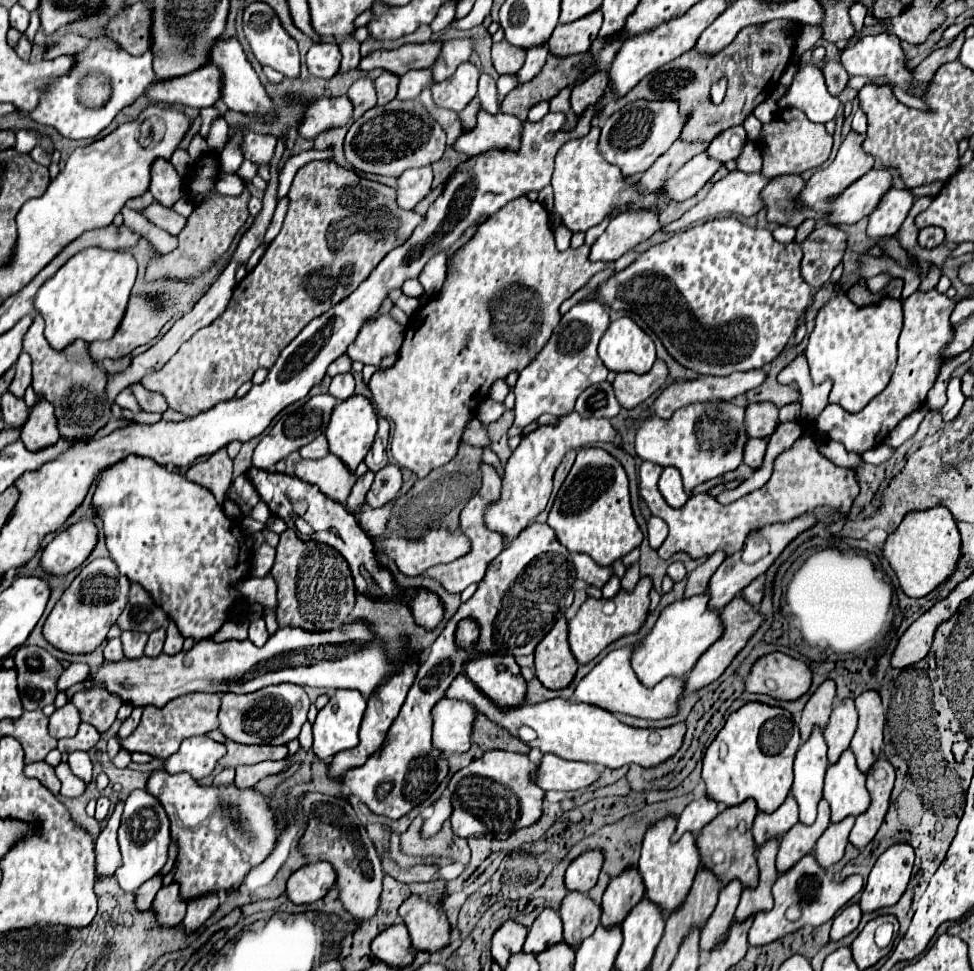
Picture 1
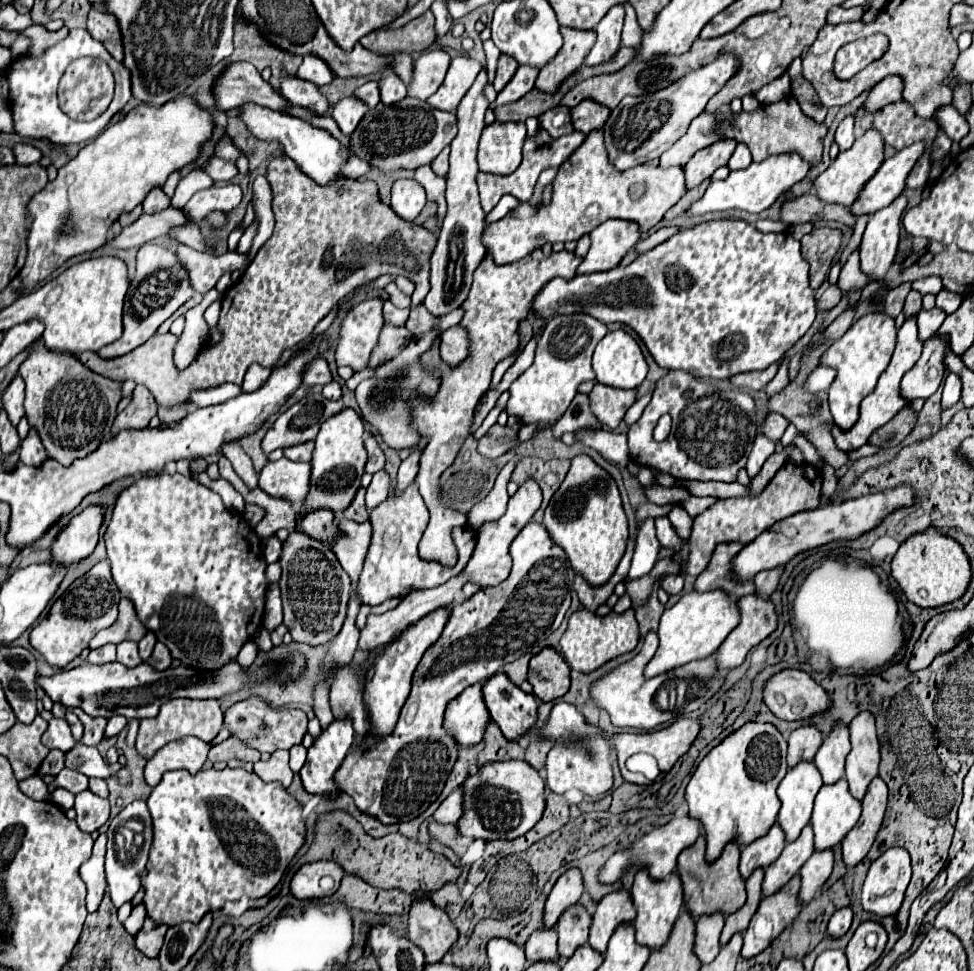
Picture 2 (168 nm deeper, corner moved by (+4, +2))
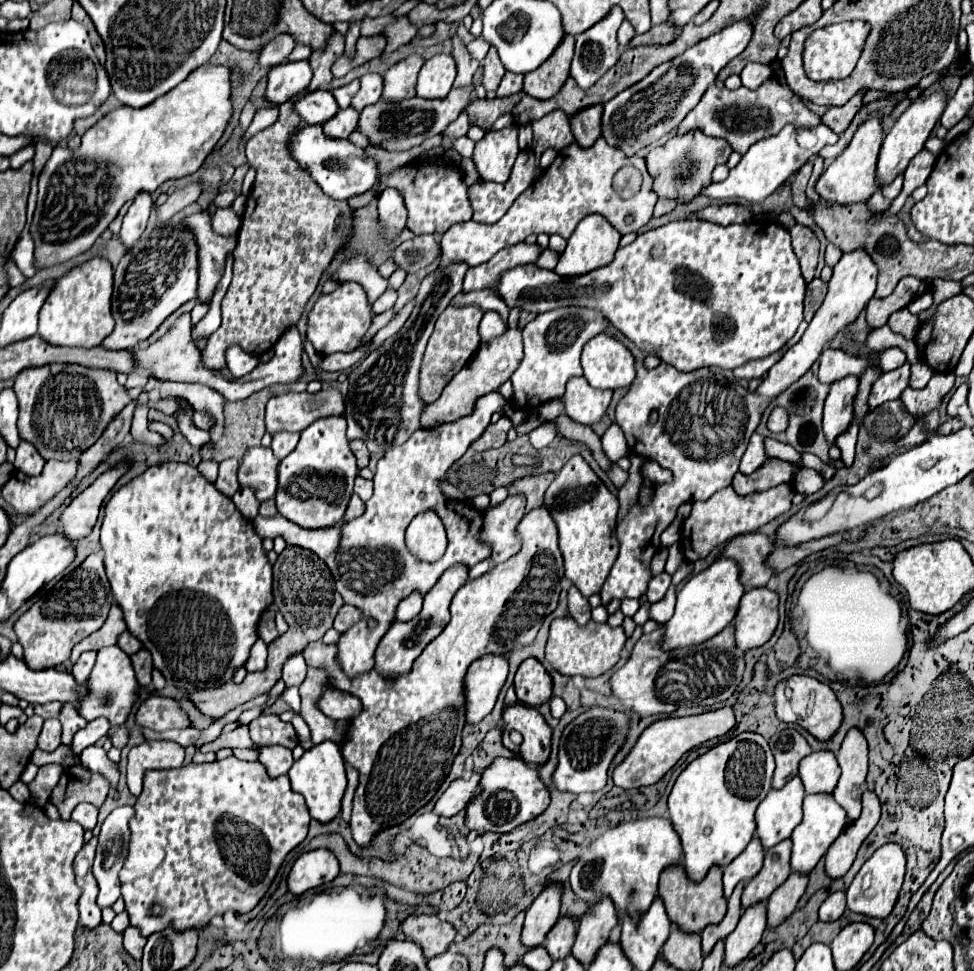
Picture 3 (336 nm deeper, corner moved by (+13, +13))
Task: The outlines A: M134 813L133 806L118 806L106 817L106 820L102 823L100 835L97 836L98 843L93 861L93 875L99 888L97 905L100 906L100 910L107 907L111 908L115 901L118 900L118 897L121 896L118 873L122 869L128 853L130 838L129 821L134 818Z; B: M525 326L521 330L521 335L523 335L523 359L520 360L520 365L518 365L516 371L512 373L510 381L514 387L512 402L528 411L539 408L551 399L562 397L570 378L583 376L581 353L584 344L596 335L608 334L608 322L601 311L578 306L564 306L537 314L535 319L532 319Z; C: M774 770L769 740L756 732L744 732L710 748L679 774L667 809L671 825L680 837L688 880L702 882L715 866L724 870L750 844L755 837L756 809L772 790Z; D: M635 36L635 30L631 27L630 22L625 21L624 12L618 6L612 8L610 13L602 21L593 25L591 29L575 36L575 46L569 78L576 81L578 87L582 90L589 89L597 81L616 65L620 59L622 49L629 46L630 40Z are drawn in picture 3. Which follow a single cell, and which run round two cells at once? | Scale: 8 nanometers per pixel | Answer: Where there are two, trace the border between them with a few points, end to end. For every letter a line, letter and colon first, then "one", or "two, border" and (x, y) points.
A: one
B: one
C: one
D: two, border (624, 19), (619, 24), (616, 32), (618, 45), (622, 48)

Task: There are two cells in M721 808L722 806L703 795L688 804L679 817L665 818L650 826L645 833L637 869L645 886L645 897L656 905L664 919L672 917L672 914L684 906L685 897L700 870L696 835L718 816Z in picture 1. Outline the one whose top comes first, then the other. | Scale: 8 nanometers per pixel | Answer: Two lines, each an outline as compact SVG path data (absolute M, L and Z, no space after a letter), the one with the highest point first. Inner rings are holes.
M706 795L692 801L677 817L676 830L671 841L677 843L685 833L698 835L702 828L718 816L721 808L722 806L715 804L714 801L709 801Z
M668 817L648 828L637 867L645 886L645 897L656 905L664 919L672 917L672 914L684 906L685 897L689 894L690 886L693 885L701 864L696 834L685 833L677 843L671 841L676 822L676 817Z

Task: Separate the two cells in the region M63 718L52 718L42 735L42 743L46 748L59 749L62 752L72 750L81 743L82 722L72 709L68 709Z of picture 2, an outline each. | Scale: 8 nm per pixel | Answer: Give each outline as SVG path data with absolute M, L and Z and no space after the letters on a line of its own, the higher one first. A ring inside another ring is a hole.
M68 709L67 714L65 714L64 718L66 718L67 723L70 726L70 731L73 735L74 742L76 744L81 743L82 732L84 732L84 727L82 727L82 722L77 715L75 715L72 709Z
M52 718L42 735L42 743L46 748L59 749L62 752L72 750L76 746L70 726L66 718Z

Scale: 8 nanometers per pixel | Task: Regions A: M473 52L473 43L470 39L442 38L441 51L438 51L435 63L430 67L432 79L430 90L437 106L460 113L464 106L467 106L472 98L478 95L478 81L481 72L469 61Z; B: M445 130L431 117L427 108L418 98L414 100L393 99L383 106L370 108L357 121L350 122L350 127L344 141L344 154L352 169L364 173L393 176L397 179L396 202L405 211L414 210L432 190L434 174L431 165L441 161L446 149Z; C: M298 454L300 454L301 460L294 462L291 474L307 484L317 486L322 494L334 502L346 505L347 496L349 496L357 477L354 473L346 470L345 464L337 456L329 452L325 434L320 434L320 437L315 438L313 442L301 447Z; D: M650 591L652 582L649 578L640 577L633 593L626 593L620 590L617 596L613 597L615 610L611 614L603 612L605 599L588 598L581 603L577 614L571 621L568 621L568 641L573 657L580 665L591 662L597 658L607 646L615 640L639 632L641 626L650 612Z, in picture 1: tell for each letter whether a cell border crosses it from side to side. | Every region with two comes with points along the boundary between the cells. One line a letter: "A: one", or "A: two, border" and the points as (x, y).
A: two, border (468, 61), (463, 61), (451, 75), (432, 83)
B: two, border (430, 165), (406, 169), (396, 178)
C: two, border (330, 453), (320, 458), (301, 459)
D: one

